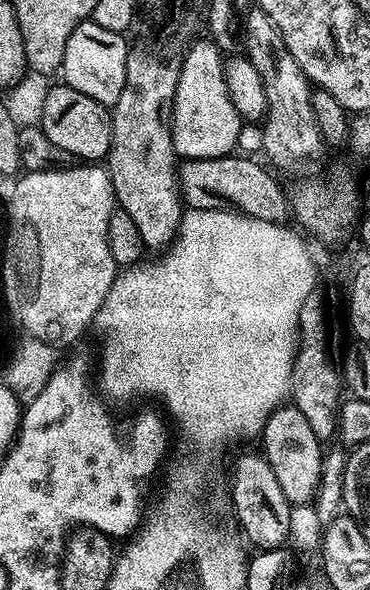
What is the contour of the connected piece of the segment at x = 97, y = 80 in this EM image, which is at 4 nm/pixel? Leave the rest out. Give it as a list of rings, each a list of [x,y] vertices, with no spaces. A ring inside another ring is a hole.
[[[91,21],[80,23],[75,33],[67,37],[67,53],[63,53],[63,65],[59,72],[60,78],[65,78],[62,79],[64,86],[79,89],[79,93],[87,93],[87,97],[95,97],[95,101],[99,101],[104,107],[112,108],[113,103],[119,101],[119,93],[123,93],[127,77],[127,53],[130,44],[125,41],[125,35],[111,33],[111,29],[103,29],[103,25],[95,25]]]

